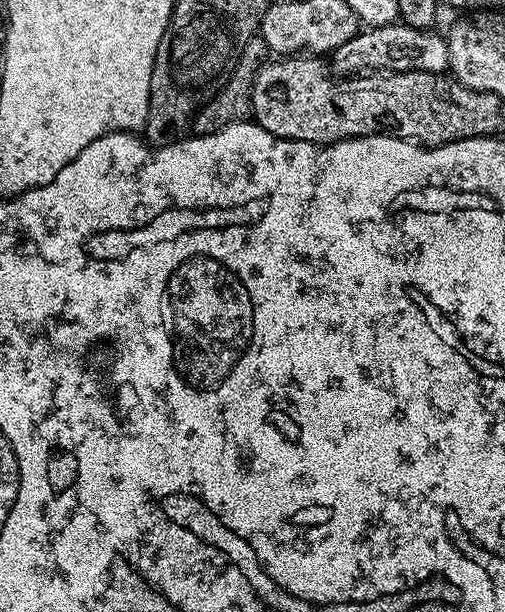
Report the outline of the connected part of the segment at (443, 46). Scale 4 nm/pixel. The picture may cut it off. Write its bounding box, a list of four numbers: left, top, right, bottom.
[336,23,449,73]

